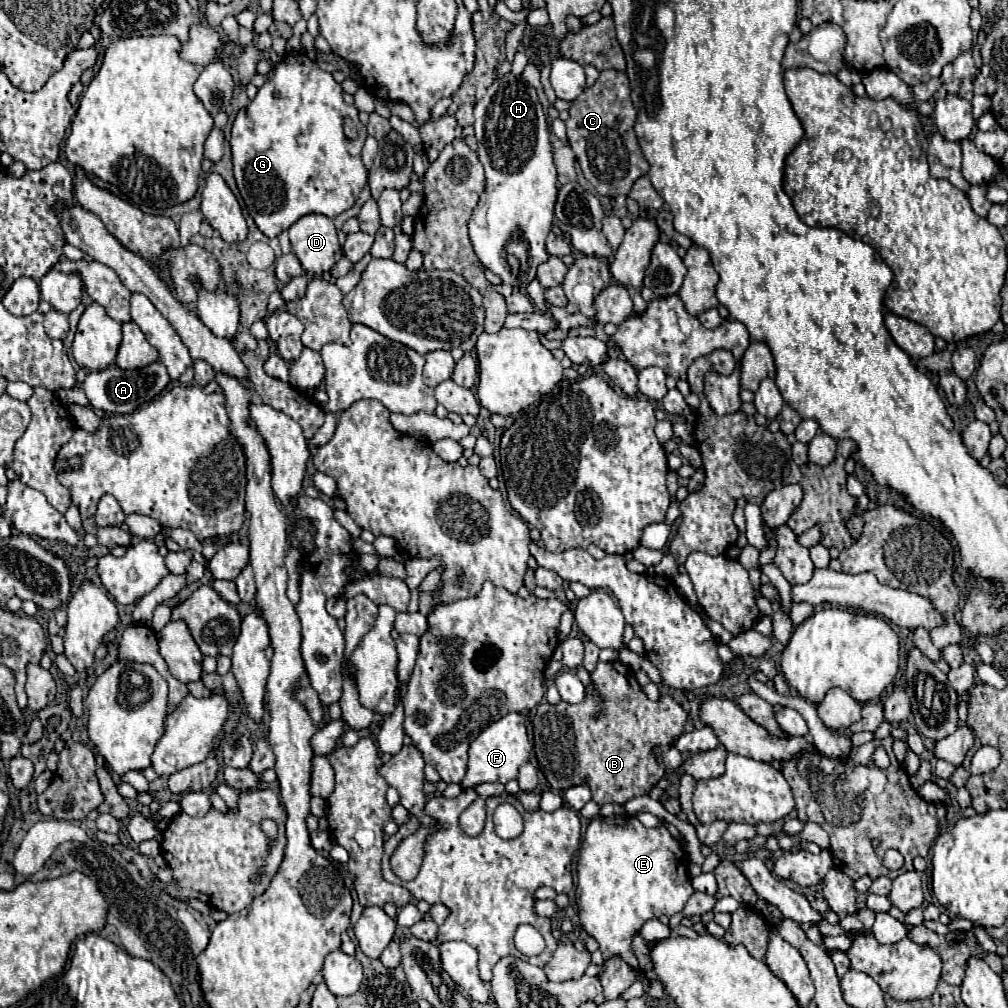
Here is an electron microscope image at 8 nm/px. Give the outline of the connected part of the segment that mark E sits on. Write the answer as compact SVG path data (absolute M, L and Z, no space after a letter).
M633 816L619 818L595 818L587 826L581 850L577 856L577 886L579 886L579 920L583 930L599 942L603 958L623 958L631 968L639 968L637 956L631 950L633 936L641 930L643 922L659 916L673 916L683 910L685 902L693 894L689 874L685 874L685 850L673 840L667 828L645 828Z

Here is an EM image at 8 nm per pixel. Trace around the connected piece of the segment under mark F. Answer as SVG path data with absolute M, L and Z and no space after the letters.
M511 712L503 716L501 720L493 722L489 728L485 728L469 746L469 760L467 760L467 774L461 782L463 788L473 788L481 782L501 782L507 784L509 780L517 778L517 770L521 764L529 760L531 744L527 738L525 720L521 714Z

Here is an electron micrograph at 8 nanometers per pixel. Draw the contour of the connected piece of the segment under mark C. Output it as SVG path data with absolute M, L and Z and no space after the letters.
M603 70L597 82L583 90L579 98L571 102L569 120L567 120L567 138L573 148L577 162L585 178L595 186L601 196L621 196L629 194L633 182L639 176L645 176L649 170L647 160L643 158L635 132L635 108L629 96L629 80L625 72Z

